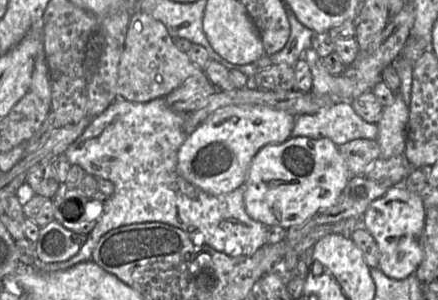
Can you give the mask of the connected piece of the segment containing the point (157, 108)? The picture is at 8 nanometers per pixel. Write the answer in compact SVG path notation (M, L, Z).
M118 97L68 146L64 154L72 165L79 165L86 174L109 180L114 185L114 192L108 198L96 226L88 234L79 252L70 258L68 268L91 260L93 250L107 232L137 223L159 222L176 227L184 231L195 245L206 245L231 257L251 255L267 244L268 228L247 215L243 188L237 188L222 195L211 195L179 175L177 153L187 137L185 115L172 111L164 98L137 103Z

